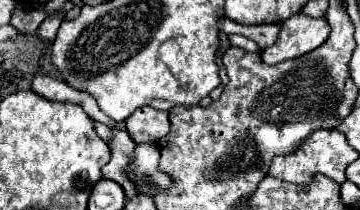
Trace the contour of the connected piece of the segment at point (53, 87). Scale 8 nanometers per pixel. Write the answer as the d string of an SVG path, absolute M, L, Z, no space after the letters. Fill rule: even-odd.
M35 74L33 76L33 84L31 90L45 96L47 100L57 100L57 102L73 102L83 106L83 110L97 122L103 122L109 126L109 122L113 122L109 116L103 116L103 112L99 110L99 106L95 104L95 98L89 92L79 92L67 84L63 84L63 80L57 80L53 76L43 76L43 74Z

